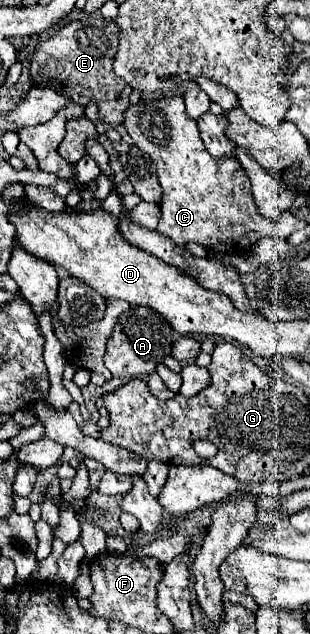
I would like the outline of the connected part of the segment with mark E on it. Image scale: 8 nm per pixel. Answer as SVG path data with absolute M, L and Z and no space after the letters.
M86 17L72 23L66 23L48 39L40 41L36 53L30 59L30 83L34 87L48 87L60 95L70 97L72 103L86 107L90 101L98 105L100 121L110 125L122 123L124 109L128 107L128 97L132 87L126 81L116 77L112 63L118 47L118 31L114 21L102 17Z

